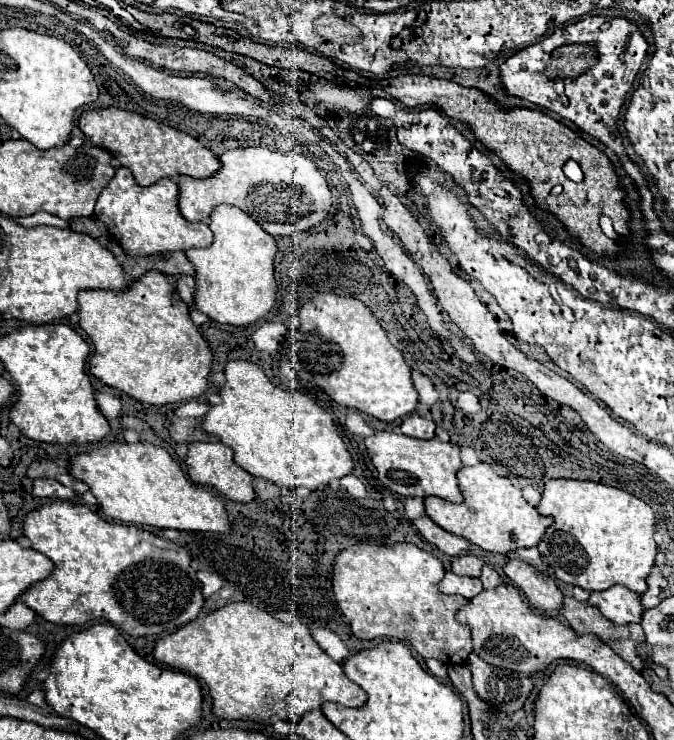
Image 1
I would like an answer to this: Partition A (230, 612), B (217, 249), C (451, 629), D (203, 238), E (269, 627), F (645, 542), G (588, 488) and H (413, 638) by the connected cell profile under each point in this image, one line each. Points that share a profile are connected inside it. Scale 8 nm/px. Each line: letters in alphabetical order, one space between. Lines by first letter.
A E
B
C H
D
F G

